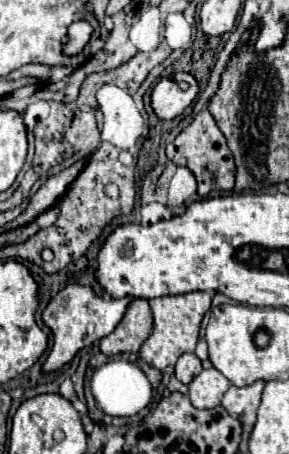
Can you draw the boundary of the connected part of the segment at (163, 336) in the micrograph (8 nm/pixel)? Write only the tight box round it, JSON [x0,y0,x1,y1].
[141,291,211,371]

